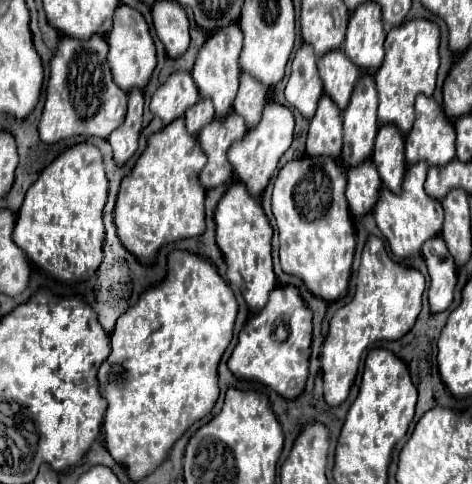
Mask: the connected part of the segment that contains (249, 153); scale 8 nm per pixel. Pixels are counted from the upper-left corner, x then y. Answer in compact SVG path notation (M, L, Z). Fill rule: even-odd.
M270 101L266 107L264 107L264 115L262 115L262 121L250 129L246 133L246 137L238 143L234 143L234 147L230 147L230 163L234 167L234 173L240 177L240 181L248 187L248 191L260 199L260 195L264 193L280 157L284 155L284 151L290 147L292 143L292 133L294 133L294 117L292 117L292 111L280 103L274 103Z

